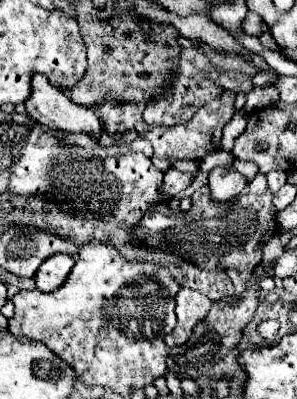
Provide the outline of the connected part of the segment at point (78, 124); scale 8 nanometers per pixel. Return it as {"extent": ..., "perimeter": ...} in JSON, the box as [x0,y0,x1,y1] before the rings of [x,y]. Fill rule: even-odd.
{"extent":[26,73,102,141],"perimeter":[[[40,73],[32,77],[32,97],[26,101],[26,111],[32,119],[50,129],[88,133],[88,137],[96,141],[102,137],[102,127],[100,119],[96,117],[96,111],[74,105]]]}

